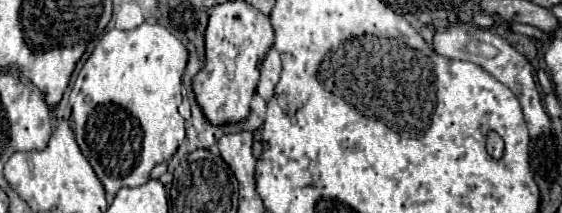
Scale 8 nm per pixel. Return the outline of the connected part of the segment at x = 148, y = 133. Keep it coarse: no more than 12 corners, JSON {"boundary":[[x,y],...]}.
{"boundary":[[164,25],[110,29],[70,101],[108,191],[184,139],[188,49]]}

